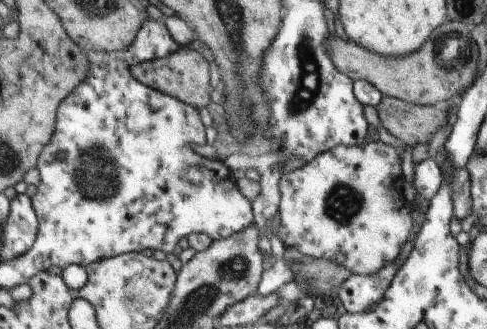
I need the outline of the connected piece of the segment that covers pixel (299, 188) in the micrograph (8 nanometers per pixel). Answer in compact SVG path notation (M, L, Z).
M381 140L335 146L303 167L280 177L280 225L277 235L287 248L297 248L305 255L341 264L351 274L376 274L383 266L396 260L404 243L413 236L411 229L416 219L404 198L402 177L399 152Z

